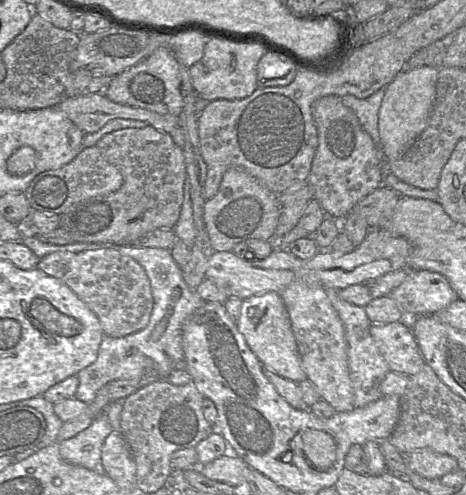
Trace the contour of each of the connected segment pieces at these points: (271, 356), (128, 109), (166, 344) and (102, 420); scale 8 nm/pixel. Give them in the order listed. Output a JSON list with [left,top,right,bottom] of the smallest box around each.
[[236,292,307,383],[55,93,179,134],[21,236,204,404],[60,413,113,475]]

